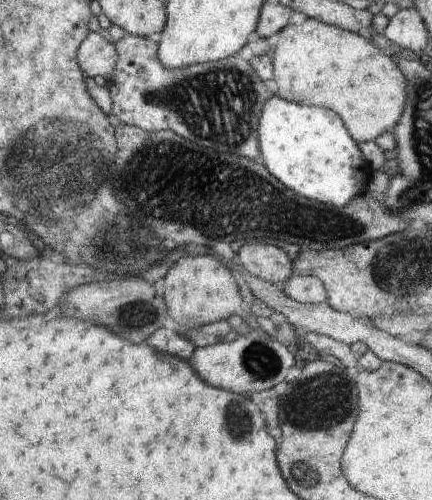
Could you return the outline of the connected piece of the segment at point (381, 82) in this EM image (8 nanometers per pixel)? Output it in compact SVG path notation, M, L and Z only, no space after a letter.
M306 17L299 24L287 25L277 31L272 61L278 97L292 103L328 108L336 112L356 143L373 141L381 133L392 132L393 125L401 116L405 100L404 76L373 42L366 42L352 32Z

